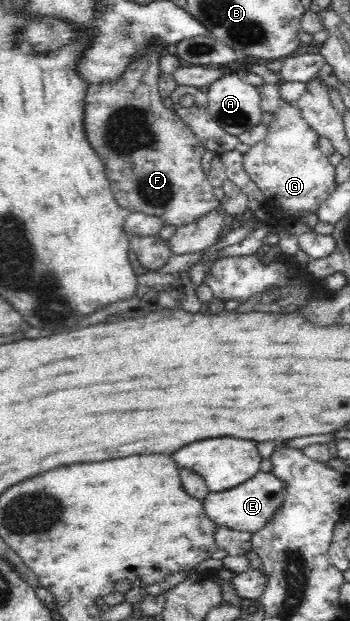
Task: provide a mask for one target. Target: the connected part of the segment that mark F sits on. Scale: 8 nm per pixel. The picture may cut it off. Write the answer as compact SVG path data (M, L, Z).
M154 40L149 47L149 54L131 61L124 70L123 76L116 81L104 81L91 85L86 94L84 105L84 132L86 139L105 165L105 172L111 185L115 200L122 209L134 213L155 215L165 221L165 225L182 227L188 225L216 207L220 207L220 200L214 196L214 186L202 170L202 155L204 146L198 141L186 122L174 112L174 107L165 107L160 98L159 77L160 57L166 55L168 44Z

